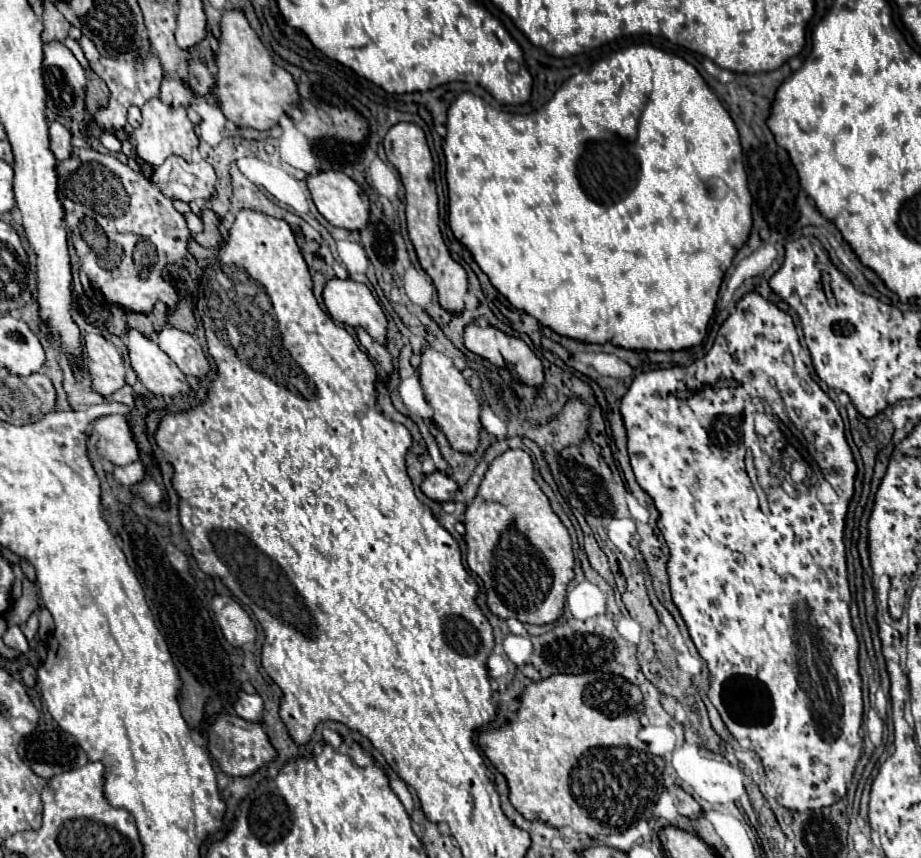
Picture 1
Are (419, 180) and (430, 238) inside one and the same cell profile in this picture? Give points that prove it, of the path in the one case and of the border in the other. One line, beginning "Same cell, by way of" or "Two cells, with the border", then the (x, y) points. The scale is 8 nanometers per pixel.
Same cell, by way of (430, 202)

